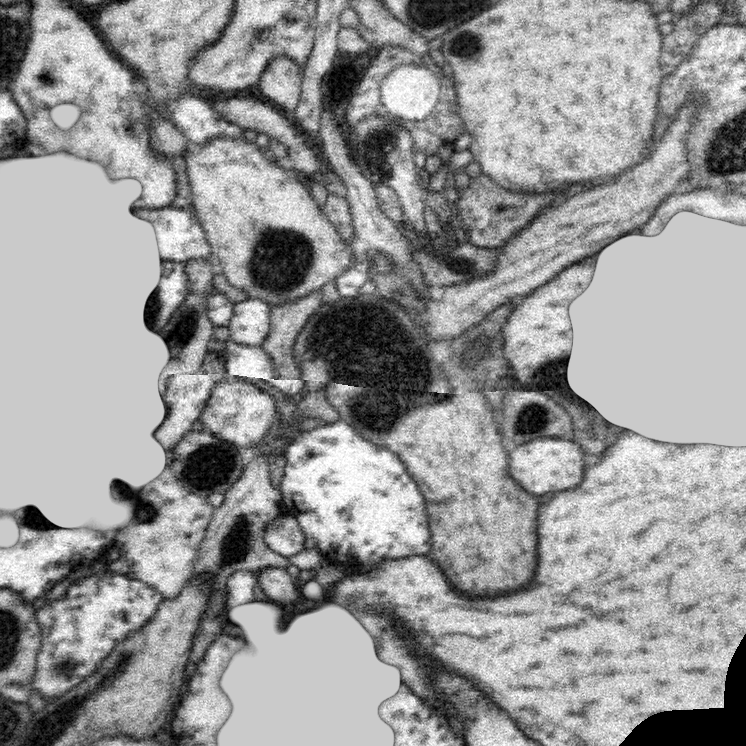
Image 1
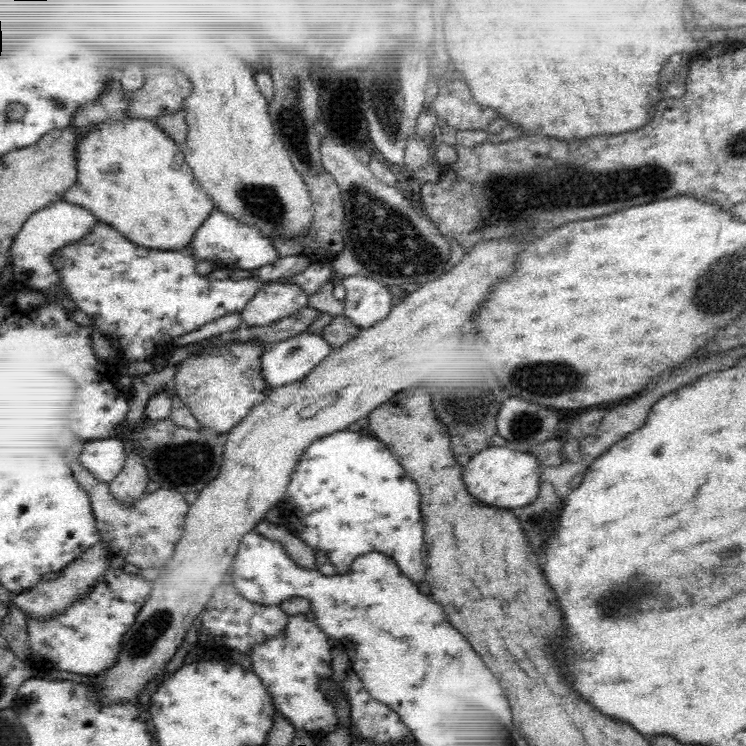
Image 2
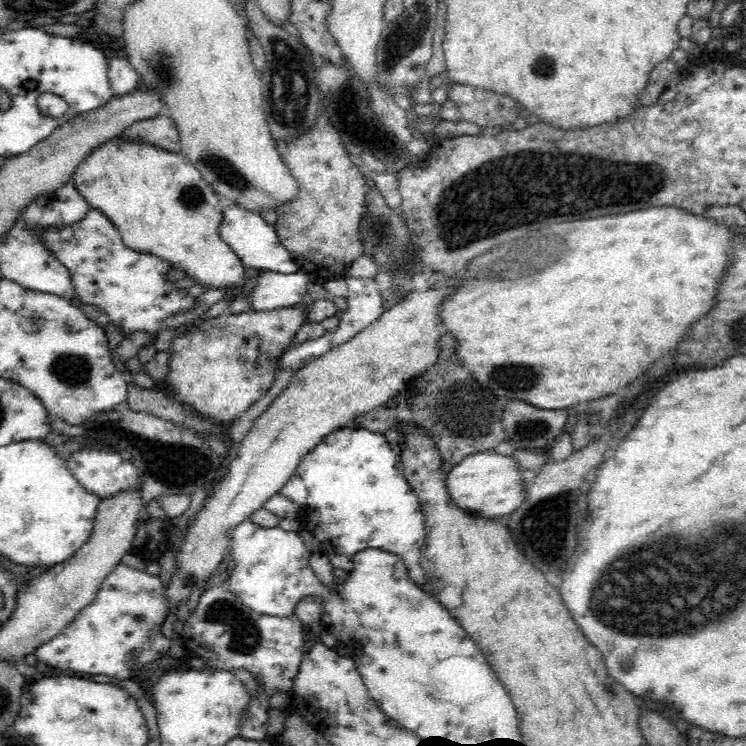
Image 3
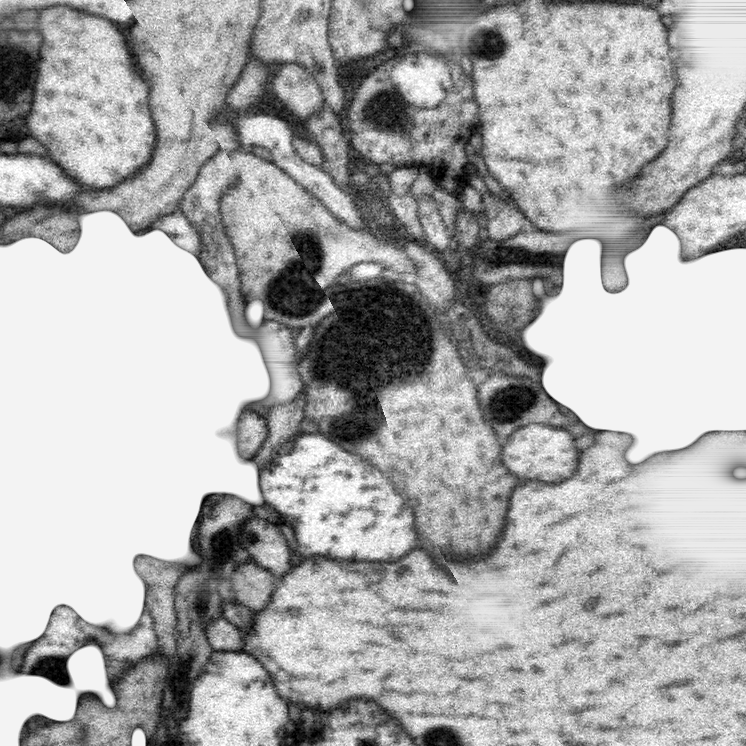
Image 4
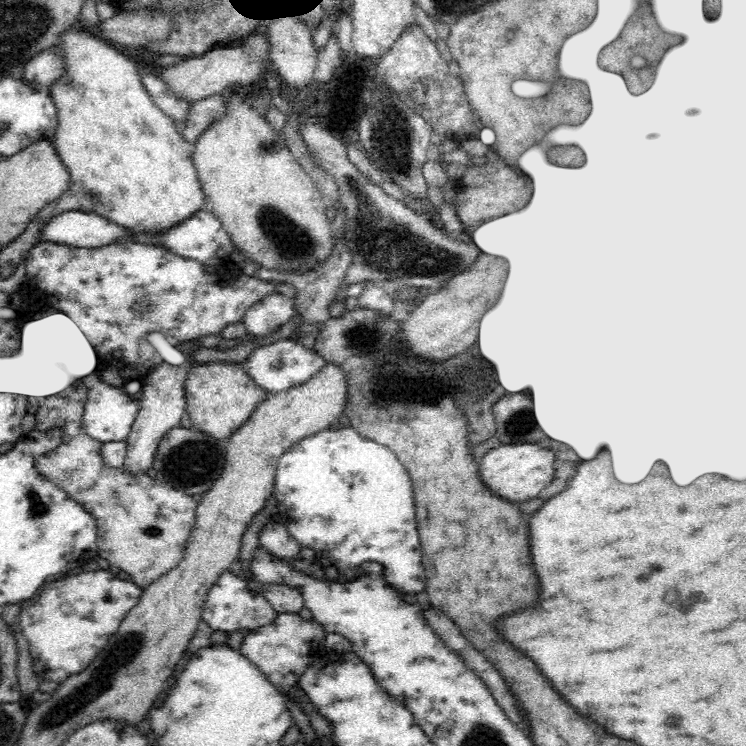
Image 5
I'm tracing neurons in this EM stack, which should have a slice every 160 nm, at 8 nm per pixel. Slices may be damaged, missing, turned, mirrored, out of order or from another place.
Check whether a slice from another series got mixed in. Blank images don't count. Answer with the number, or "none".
none

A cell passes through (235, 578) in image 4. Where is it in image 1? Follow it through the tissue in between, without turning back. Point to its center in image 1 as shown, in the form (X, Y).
(276, 583)

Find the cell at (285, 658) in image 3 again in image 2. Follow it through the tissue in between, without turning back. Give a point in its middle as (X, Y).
(230, 622)

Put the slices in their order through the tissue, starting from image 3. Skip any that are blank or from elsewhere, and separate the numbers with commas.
3, 2, 5, 1, 4

